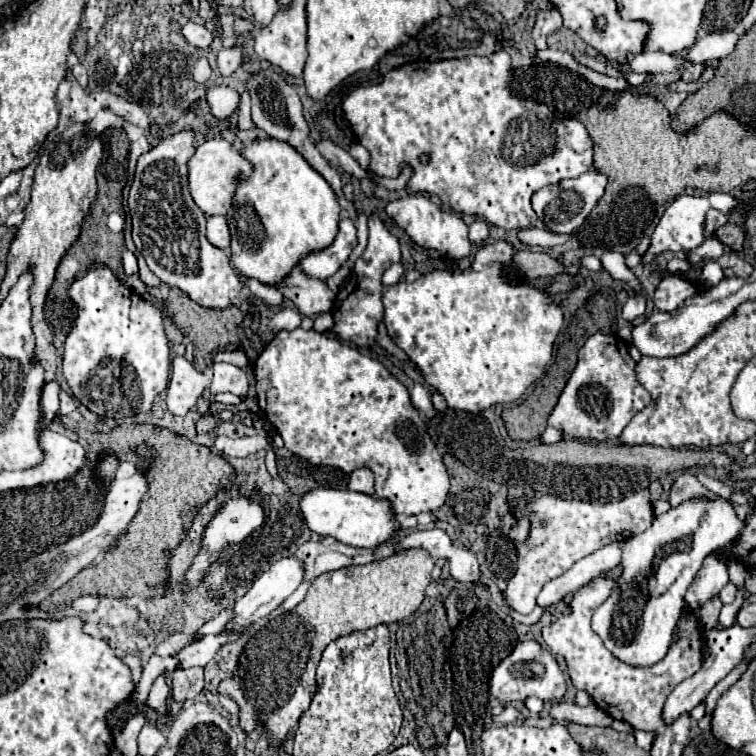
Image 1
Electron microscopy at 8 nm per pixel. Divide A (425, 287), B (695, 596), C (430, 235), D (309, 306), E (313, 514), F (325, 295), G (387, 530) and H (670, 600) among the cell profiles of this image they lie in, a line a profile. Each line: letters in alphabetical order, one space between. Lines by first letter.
A
B
C
D F
E G
H

